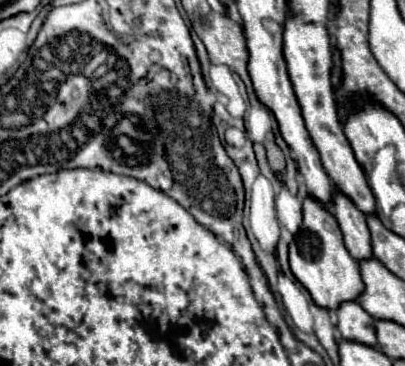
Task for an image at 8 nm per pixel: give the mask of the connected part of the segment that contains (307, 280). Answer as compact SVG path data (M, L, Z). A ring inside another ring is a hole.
M312 197L304 199L304 221L298 237L294 237L294 249L290 249L290 269L296 281L308 289L314 305L322 309L338 309L346 301L356 301L364 291L358 263L344 247L338 221L328 207Z

